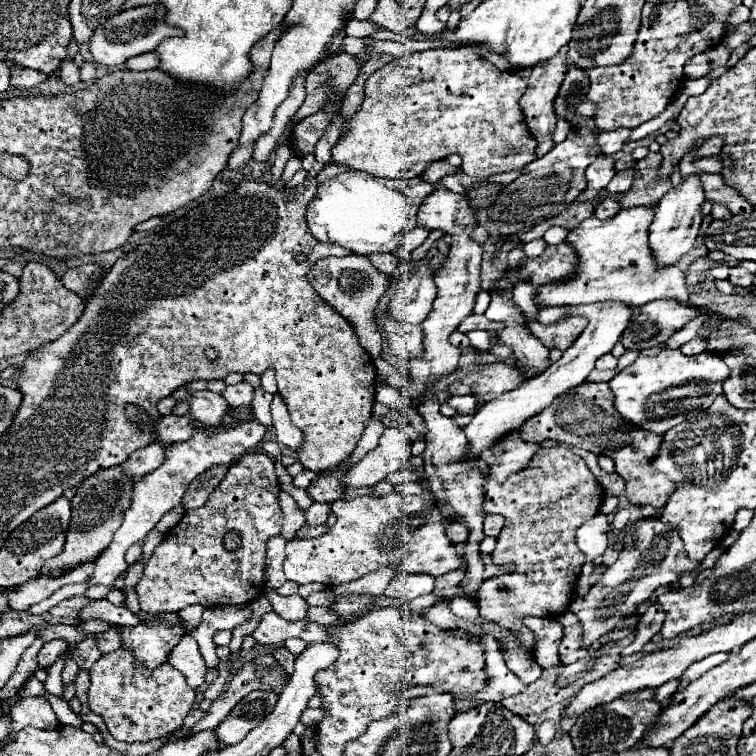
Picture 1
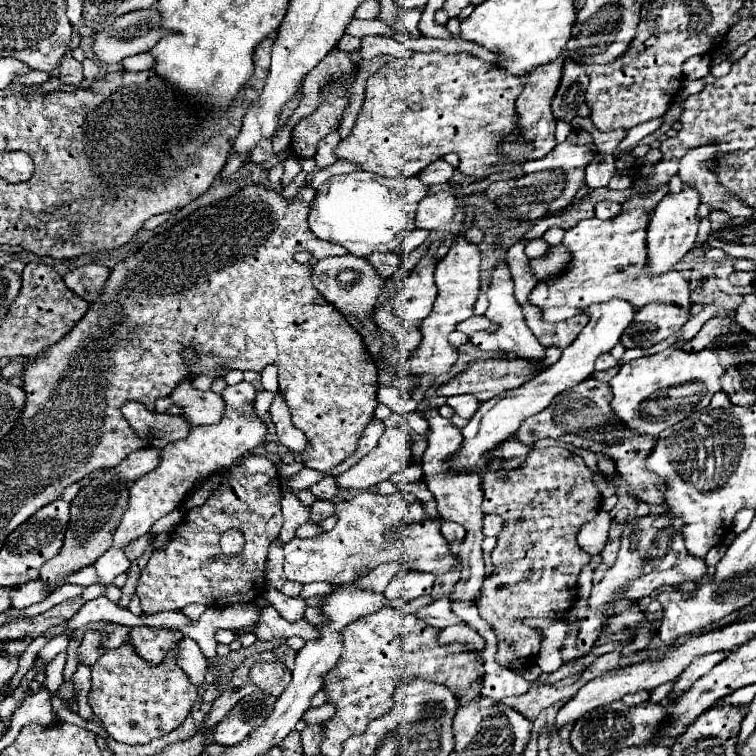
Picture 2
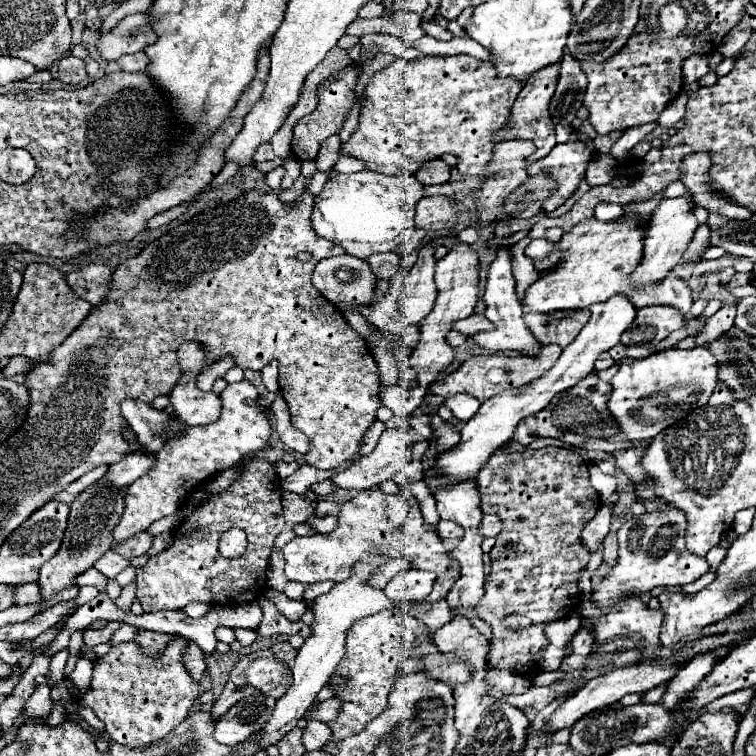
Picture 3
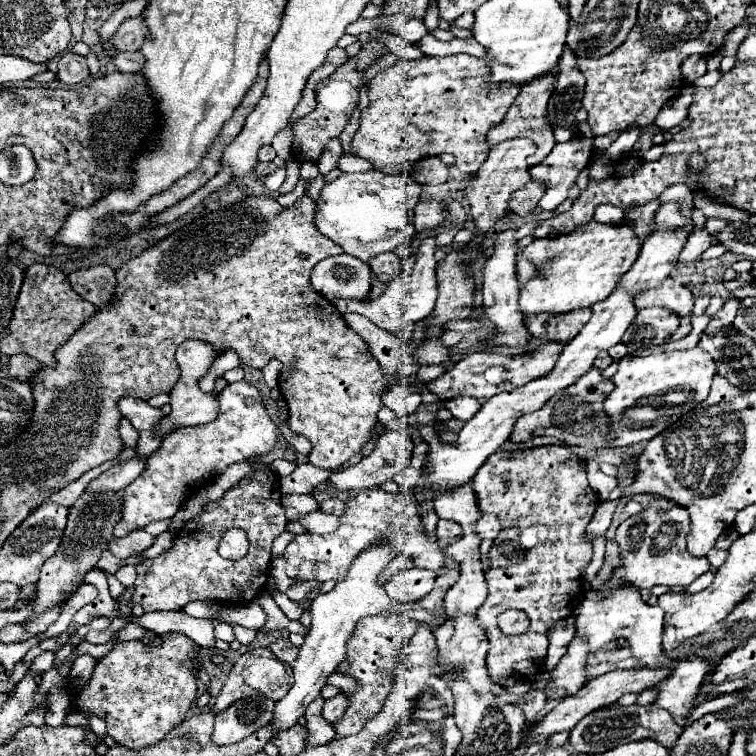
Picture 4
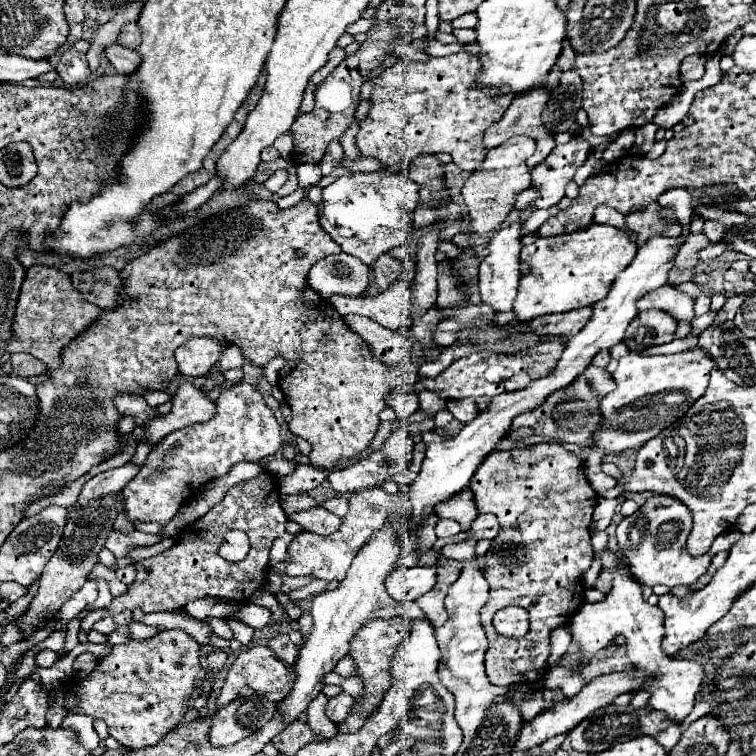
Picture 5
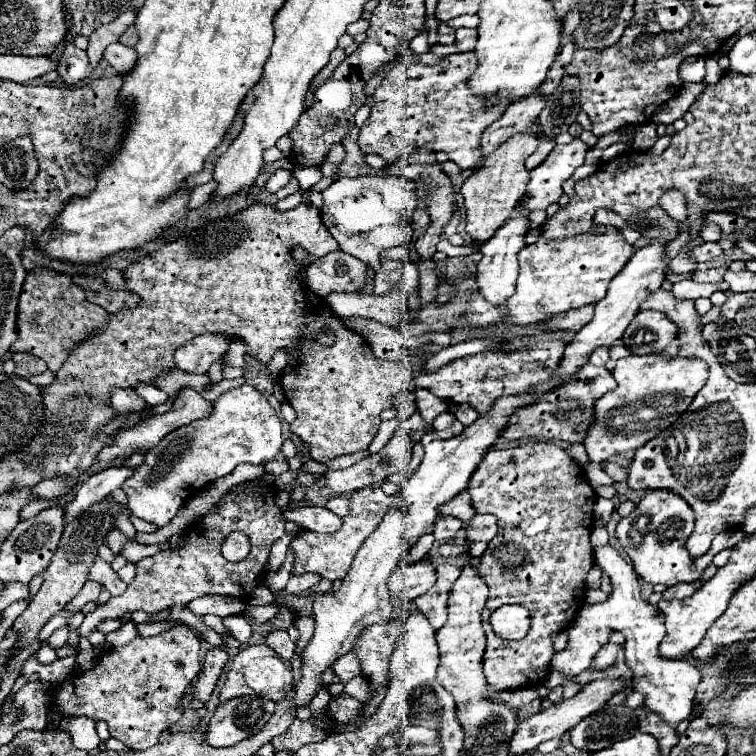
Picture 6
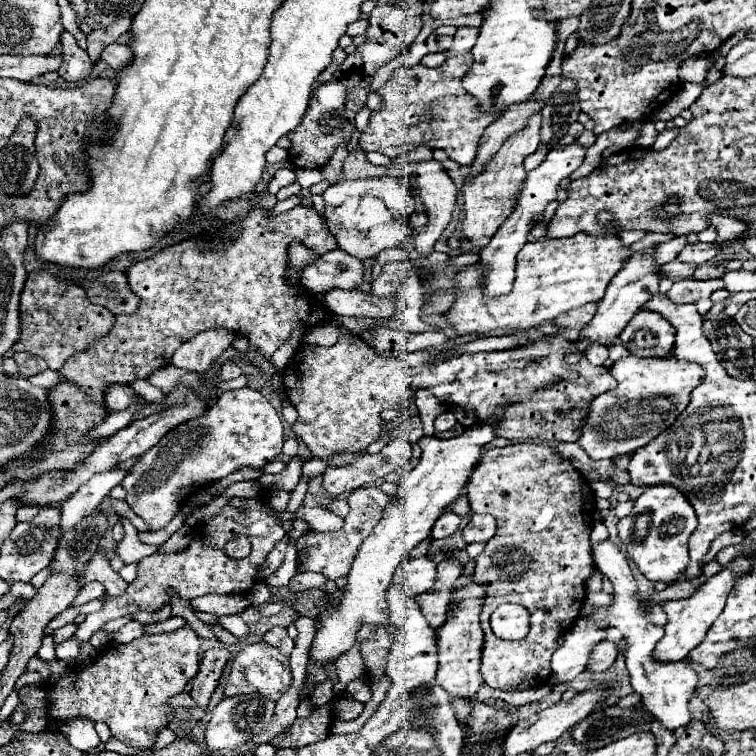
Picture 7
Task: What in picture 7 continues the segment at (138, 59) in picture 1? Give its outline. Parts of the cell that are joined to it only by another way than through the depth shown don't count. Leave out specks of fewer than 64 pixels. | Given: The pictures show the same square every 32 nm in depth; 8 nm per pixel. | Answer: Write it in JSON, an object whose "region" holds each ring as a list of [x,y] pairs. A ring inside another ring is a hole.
{"region":[[[112,44],[112,46],[106,46],[104,52],[102,52],[102,60],[112,66],[114,70],[122,70],[126,68],[132,60],[134,60],[134,54],[128,46],[122,46],[122,44]]]}

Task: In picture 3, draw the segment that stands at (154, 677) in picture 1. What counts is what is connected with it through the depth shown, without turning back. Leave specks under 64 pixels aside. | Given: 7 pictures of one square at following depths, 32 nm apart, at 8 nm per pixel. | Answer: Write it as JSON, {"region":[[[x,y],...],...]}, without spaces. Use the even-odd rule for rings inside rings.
{"region":[[[176,638],[156,660],[144,656],[138,644],[124,642],[110,648],[108,654],[96,660],[92,684],[84,696],[84,704],[90,706],[104,722],[112,740],[130,748],[146,746],[164,738],[188,716],[192,704],[200,696],[200,684],[194,684],[182,664],[184,648],[184,638]]]}

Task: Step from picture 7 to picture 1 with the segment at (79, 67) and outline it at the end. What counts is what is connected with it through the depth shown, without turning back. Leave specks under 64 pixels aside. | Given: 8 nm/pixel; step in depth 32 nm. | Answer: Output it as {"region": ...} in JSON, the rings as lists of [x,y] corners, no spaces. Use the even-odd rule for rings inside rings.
{"region":[[[64,60],[64,62],[62,62],[62,70],[60,70],[60,78],[62,78],[62,82],[64,82],[66,86],[74,86],[74,84],[78,84],[78,80],[80,80],[80,70],[76,68],[74,62]]]}

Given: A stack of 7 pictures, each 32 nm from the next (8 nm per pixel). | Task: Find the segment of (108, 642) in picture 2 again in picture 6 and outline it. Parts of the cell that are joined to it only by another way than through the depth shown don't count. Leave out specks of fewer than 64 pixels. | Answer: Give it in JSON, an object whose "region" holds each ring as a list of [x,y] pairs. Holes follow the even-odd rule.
{"region":[[[136,624],[136,632],[138,632],[138,636],[140,638],[148,638],[148,636],[156,636],[156,634],[160,634],[160,632],[164,632],[164,630],[170,630],[168,626],[164,626],[164,624]]]}

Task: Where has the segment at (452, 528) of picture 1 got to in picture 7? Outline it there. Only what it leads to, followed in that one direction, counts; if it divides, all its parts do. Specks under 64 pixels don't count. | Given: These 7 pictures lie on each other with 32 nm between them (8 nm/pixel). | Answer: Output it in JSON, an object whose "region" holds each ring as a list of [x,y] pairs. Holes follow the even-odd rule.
{"region":[[[444,512],[444,514],[436,520],[436,524],[434,524],[434,528],[432,528],[432,536],[434,536],[436,540],[448,538],[448,536],[452,536],[452,534],[460,528],[460,524],[462,524],[462,518],[460,518],[460,516],[456,516],[456,514],[452,514],[452,512]]]}

